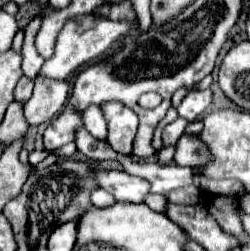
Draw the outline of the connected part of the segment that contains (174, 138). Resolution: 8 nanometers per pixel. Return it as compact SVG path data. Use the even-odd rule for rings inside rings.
M176 118L172 124L168 124L166 126L166 130L164 130L164 136L162 136L162 140L164 140L164 146L172 146L172 144L176 144L178 142L178 138L182 136L182 132L184 132L184 128L186 128L186 120L182 120L182 118Z

